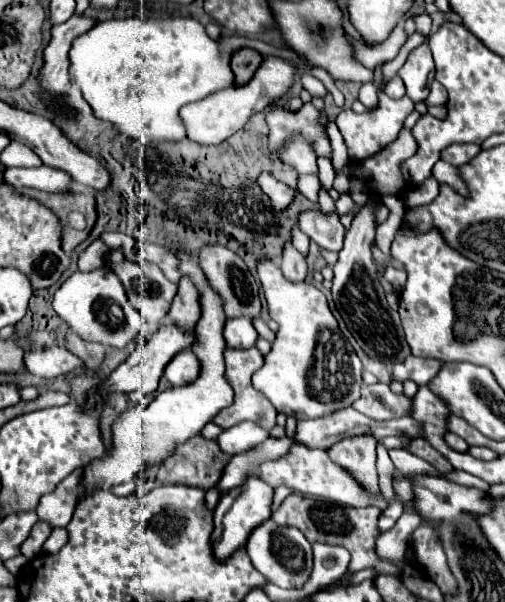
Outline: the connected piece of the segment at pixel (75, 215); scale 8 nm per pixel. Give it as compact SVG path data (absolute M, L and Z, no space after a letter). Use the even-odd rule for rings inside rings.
M16 188L16 192L20 192L22 196L40 200L40 204L44 204L54 214L58 214L58 218L62 220L62 250L66 254L70 254L72 250L80 248L78 254L76 254L76 270L74 270L76 272L79 254L103 233L100 232L98 236L90 238L92 236L90 228L92 228L94 222L98 222L98 204L96 204L96 221L94 196L92 194L84 194L84 192L76 192L76 190L74 190L74 194L72 192L50 194L50 192L36 190L36 188ZM86 236L88 236L87 239ZM80 242L83 243L80 244Z

